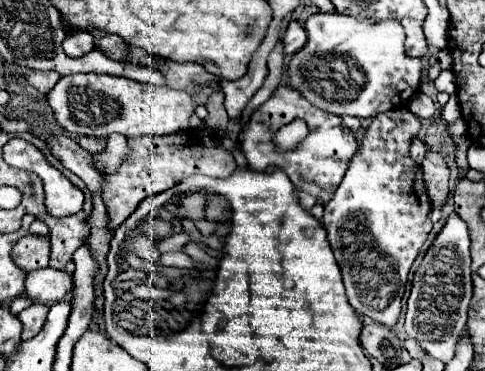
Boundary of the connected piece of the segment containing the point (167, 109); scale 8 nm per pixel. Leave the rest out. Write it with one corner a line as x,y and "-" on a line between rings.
96,73
60,77
60,81
48,93
48,105
52,107
54,119
62,129
76,135
94,137
108,137
112,133
122,133
126,137
170,135
190,129
188,119
196,109
196,103
186,91

